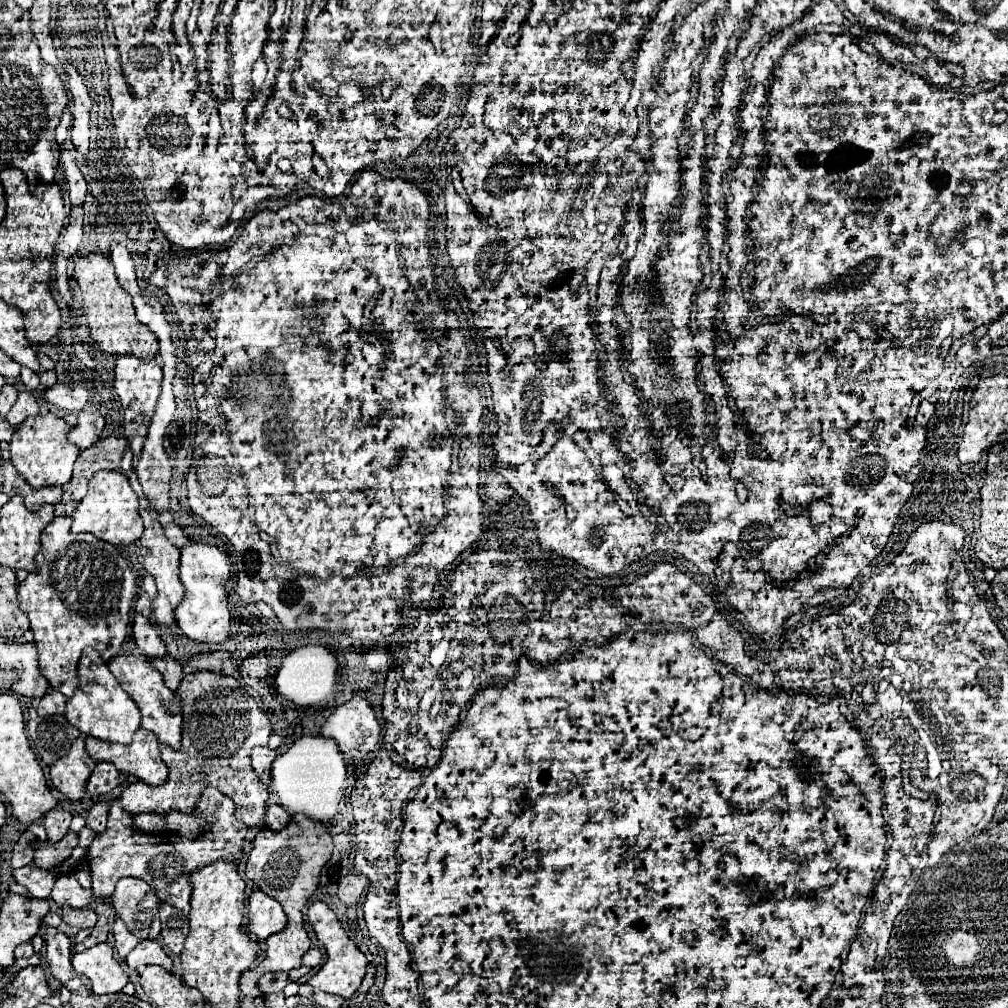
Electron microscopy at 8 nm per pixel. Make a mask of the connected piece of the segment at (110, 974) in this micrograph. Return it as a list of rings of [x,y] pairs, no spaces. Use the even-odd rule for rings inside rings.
[[[109,942],[73,954],[71,964],[75,972],[85,974],[91,980],[95,994],[121,992],[123,986],[129,982],[129,976],[115,960],[115,950]]]

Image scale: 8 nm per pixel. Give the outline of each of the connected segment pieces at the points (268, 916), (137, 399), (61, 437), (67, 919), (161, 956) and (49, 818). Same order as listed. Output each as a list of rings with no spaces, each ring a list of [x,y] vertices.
[[[261,890],[253,892],[247,904],[247,932],[259,940],[269,938],[285,928],[287,916],[283,908]]]
[[[123,354],[123,356],[117,358],[113,386],[115,386],[115,392],[119,394],[123,410],[125,410],[125,436],[131,444],[135,466],[141,458],[143,442],[147,438],[149,424],[151,424],[151,418],[155,414],[155,406],[157,406],[157,400],[159,400],[159,394],[161,394],[161,380],[163,380],[163,370],[155,360],[137,358],[133,354]]]
[[[53,414],[27,418],[11,438],[11,462],[19,470],[19,474],[31,484],[31,488],[45,486],[63,486],[71,480],[73,462],[79,456],[79,446],[67,440],[69,424]]]
[[[63,906],[63,922],[67,926],[85,930],[85,928],[93,928],[97,922],[97,914],[89,908],[71,908],[71,906]]]
[[[141,940],[125,958],[125,964],[129,968],[139,968],[139,966],[147,966],[147,964],[157,964],[165,970],[171,970],[173,962],[171,958],[165,954],[165,950],[155,942],[155,940]]]
[[[55,808],[51,812],[45,814],[43,818],[43,826],[47,830],[47,842],[49,844],[57,844],[59,838],[63,838],[69,832],[69,824],[71,824],[71,814],[63,808]]]

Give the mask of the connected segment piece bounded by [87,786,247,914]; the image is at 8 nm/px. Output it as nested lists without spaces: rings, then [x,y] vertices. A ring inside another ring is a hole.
[[[213,786],[203,790],[193,816],[207,820],[207,830],[197,838],[185,838],[179,834],[145,834],[131,830],[131,814],[123,812],[117,800],[113,800],[105,832],[97,834],[89,846],[87,858],[91,868],[93,894],[109,902],[111,892],[115,890],[115,882],[123,876],[135,876],[147,882],[165,904],[181,908],[183,914],[189,914],[189,874],[215,862],[217,858],[235,858],[241,852],[243,838],[247,834],[247,826],[235,818],[235,802]]]

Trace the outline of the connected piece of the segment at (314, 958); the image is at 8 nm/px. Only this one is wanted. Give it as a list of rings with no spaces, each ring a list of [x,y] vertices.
[[[311,948],[311,950],[307,950],[307,952],[303,954],[303,966],[315,968],[315,966],[321,964],[321,958],[323,958],[321,950],[319,950],[319,948]]]

